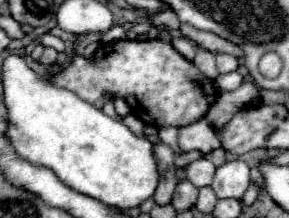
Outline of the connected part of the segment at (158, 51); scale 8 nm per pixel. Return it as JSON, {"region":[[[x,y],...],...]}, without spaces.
{"region":[[[118,40],[102,44],[90,60],[74,54],[64,72],[52,78],[52,84],[76,92],[96,108],[104,106],[102,92],[108,90],[112,96],[126,98],[132,114],[156,128],[188,126],[200,120],[216,100],[214,84],[164,40]]]}

